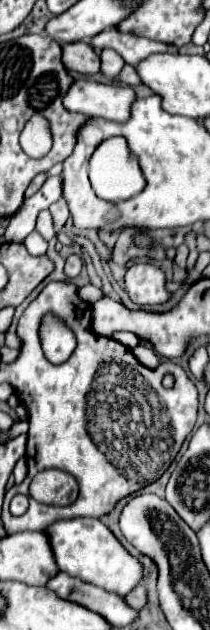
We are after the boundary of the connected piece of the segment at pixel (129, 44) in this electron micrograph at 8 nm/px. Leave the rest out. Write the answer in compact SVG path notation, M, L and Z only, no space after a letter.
M116 27L106 29L104 33L96 35L92 39L92 47L98 47L98 49L112 47L130 65L136 65L138 61L146 59L152 53L178 53L178 47L174 47L174 45L164 45L164 43L156 43L156 41L150 41L150 39L144 39L138 35L122 33Z

